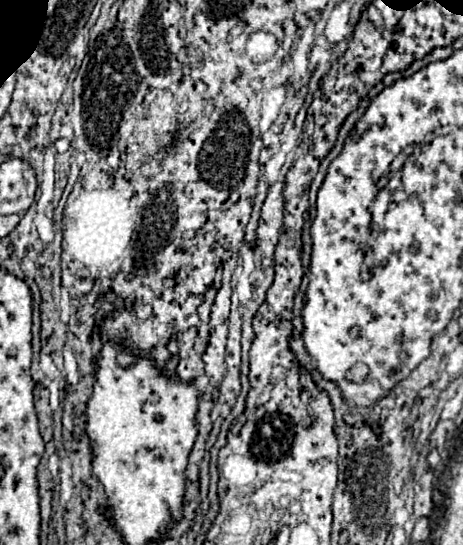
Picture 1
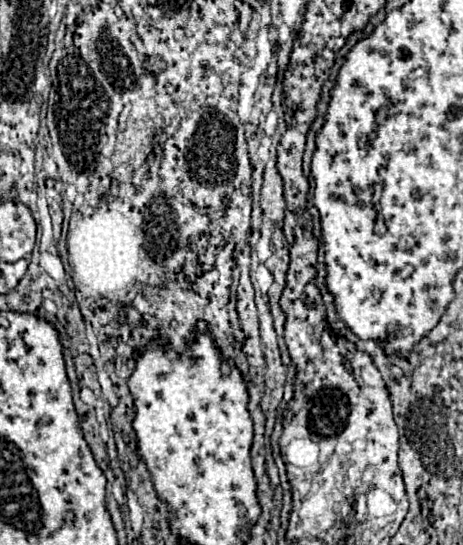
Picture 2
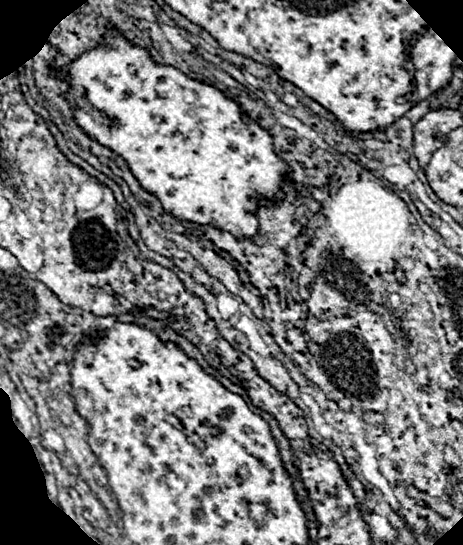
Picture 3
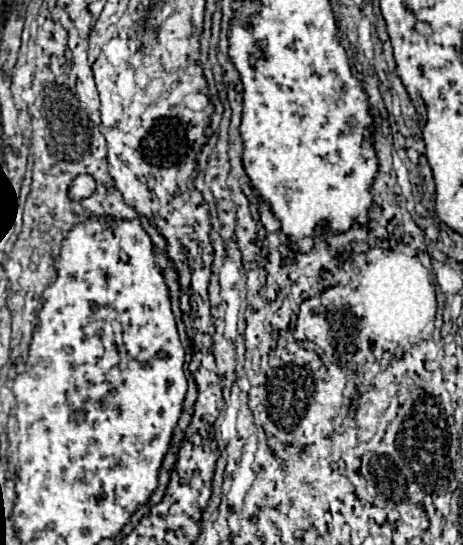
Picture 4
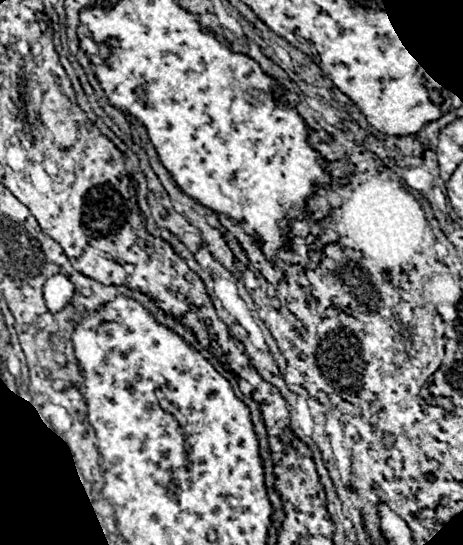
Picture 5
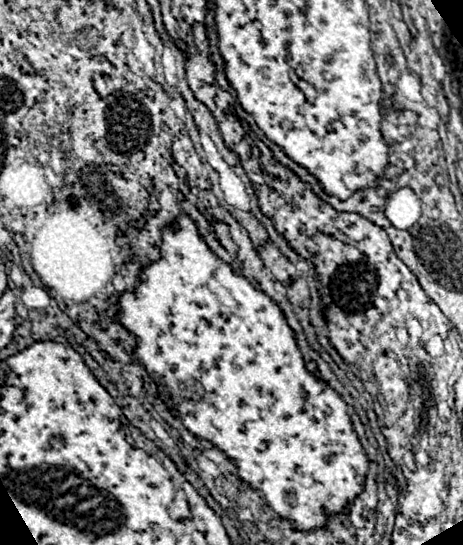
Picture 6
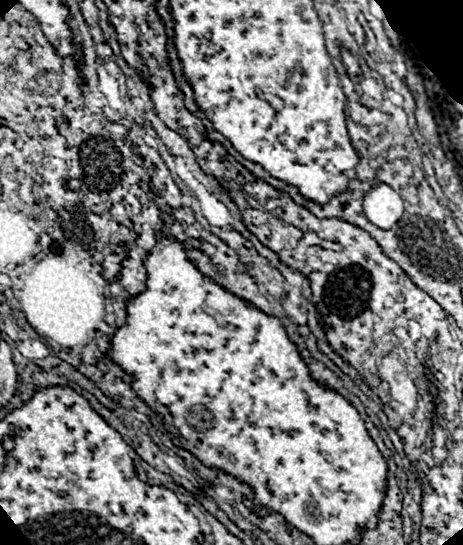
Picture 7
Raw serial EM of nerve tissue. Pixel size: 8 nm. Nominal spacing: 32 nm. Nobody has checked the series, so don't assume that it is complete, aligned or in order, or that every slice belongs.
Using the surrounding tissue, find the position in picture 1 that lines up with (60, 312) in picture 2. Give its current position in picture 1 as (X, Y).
(40, 274)

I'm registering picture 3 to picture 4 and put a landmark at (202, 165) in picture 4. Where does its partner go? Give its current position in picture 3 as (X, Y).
(135, 241)

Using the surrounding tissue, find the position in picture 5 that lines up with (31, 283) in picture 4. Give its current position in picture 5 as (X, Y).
(64, 399)

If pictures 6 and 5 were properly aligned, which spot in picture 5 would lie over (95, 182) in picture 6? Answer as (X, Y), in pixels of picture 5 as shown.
(368, 297)

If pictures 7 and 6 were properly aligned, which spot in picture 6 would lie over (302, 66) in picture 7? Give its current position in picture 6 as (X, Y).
(340, 55)

